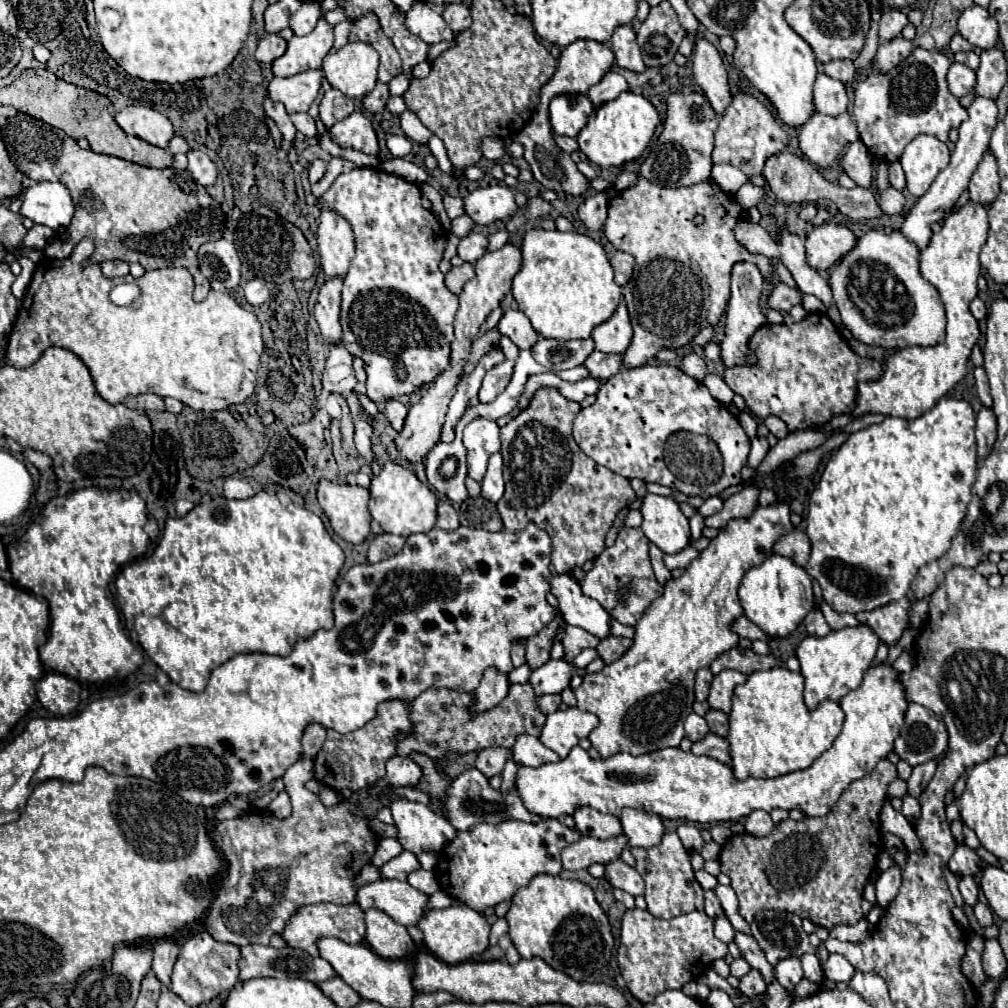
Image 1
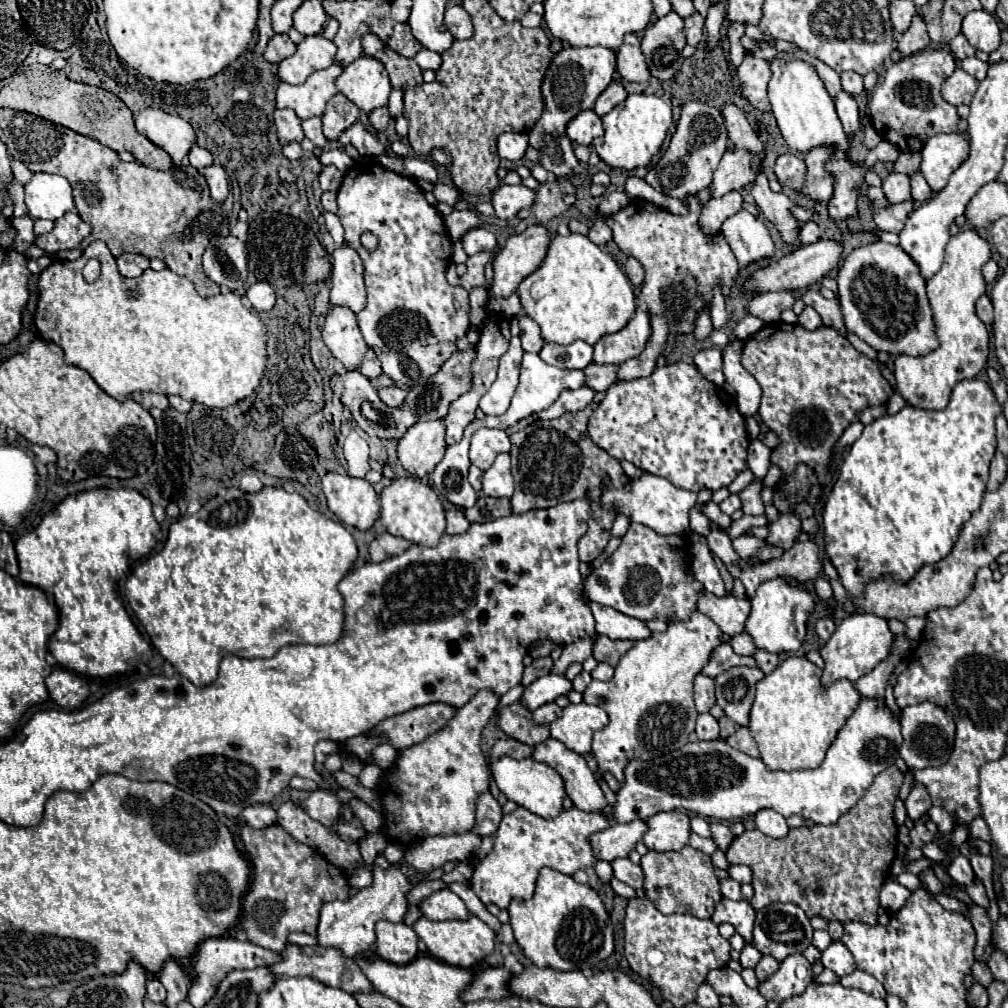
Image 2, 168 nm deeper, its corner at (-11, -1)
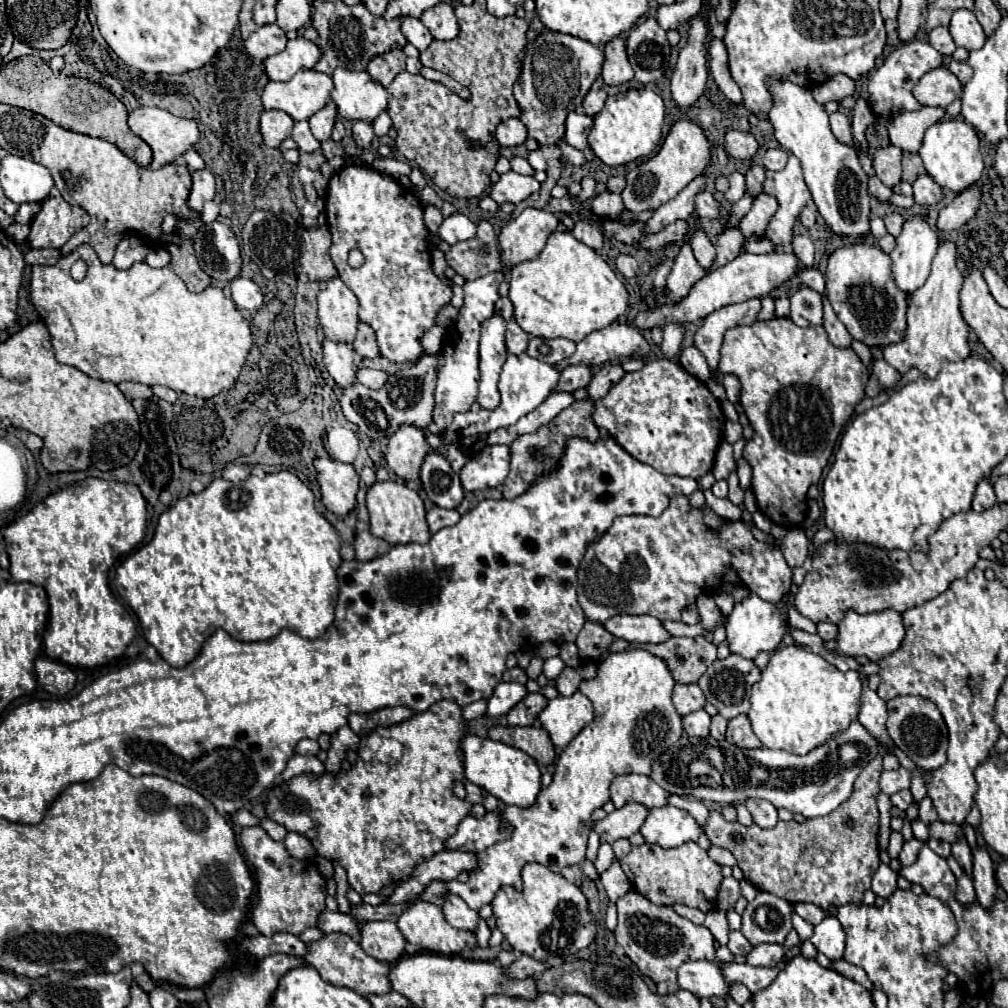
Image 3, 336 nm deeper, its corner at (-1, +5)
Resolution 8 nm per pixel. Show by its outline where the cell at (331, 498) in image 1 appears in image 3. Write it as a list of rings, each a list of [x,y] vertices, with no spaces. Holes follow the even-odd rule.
[[[316,458],[314,468],[320,484],[322,504],[338,516],[350,514],[356,508],[356,492],[360,482],[354,466],[336,462],[332,458]]]

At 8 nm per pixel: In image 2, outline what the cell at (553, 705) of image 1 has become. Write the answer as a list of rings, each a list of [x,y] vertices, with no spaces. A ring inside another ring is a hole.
[[[548,702],[548,704],[544,704],[532,712],[532,722],[550,724],[552,720],[560,718],[560,714],[562,714],[562,708],[556,702]]]

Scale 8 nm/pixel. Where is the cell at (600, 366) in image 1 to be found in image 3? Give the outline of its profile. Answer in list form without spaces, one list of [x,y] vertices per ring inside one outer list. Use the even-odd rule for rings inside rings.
[[[570,364],[562,370],[562,382],[558,382],[558,390],[574,392],[578,388],[586,388],[592,380],[590,366],[584,364]]]

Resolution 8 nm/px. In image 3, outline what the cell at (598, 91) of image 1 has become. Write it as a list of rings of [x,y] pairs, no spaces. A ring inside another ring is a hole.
[[[592,88],[592,90],[588,92],[588,96],[584,98],[584,112],[586,112],[588,116],[596,116],[596,114],[604,108],[606,98],[608,98],[608,94],[606,94],[604,88]]]

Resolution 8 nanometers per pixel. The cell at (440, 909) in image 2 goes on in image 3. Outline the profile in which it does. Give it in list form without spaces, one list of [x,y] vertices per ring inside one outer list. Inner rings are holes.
[[[444,892],[444,904],[442,904],[442,912],[448,920],[448,924],[452,924],[454,928],[460,928],[460,930],[476,930],[476,924],[478,924],[478,912],[468,908],[468,904],[452,894],[452,892]]]

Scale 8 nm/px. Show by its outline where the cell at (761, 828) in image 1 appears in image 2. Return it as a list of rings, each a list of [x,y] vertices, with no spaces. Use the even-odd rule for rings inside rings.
[[[774,810],[756,812],[756,828],[760,832],[764,832],[766,836],[772,836],[772,838],[784,838],[790,830],[786,824],[786,818]]]

